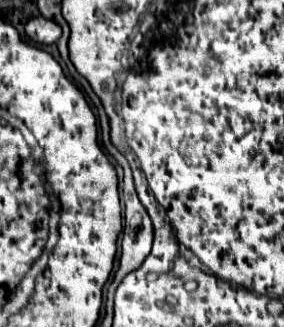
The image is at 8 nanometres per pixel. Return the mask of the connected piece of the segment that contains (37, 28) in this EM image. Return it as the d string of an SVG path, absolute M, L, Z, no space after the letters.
M36 16L26 24L26 34L38 44L54 44L62 36L62 28L44 16Z

